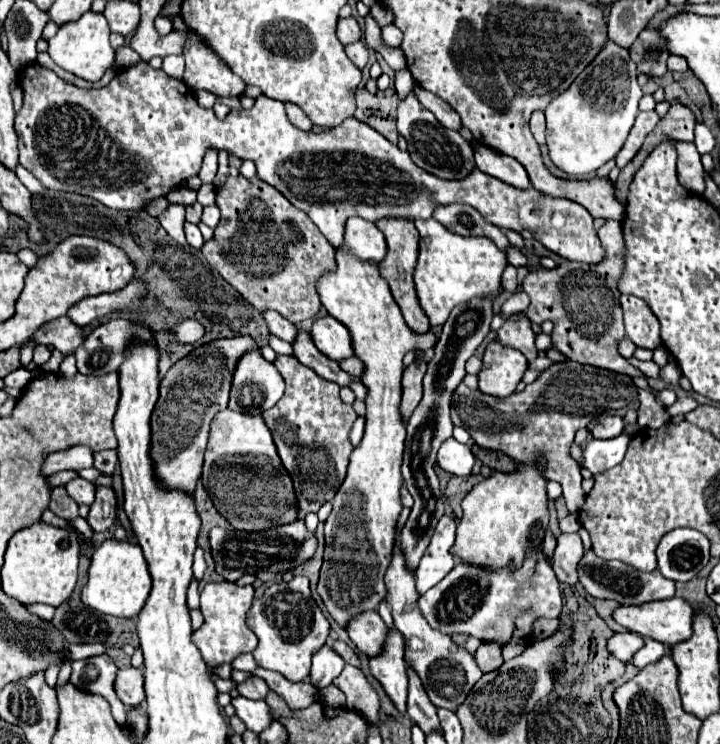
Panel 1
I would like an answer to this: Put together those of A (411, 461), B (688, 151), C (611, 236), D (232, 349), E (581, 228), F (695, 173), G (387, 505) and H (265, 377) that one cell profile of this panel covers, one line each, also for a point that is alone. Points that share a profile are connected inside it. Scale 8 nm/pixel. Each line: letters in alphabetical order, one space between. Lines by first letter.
A
B F
C
D
E
G
H

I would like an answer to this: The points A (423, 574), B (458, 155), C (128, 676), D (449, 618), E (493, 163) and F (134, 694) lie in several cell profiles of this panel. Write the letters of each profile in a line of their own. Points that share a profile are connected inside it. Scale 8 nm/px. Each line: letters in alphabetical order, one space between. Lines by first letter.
A
B
C F
D
E

